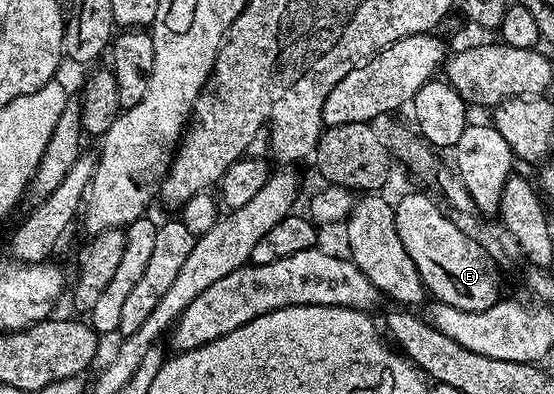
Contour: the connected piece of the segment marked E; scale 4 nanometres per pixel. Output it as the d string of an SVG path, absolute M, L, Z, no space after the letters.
M408 193L394 205L398 239L402 239L402 247L406 247L406 255L414 259L414 267L418 267L418 275L422 279L425 290L433 293L436 301L446 303L450 307L458 307L462 311L486 311L494 302L501 300L502 293L496 286L496 265L492 257L472 237L467 237L430 198L424 193Z

